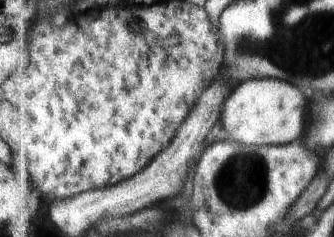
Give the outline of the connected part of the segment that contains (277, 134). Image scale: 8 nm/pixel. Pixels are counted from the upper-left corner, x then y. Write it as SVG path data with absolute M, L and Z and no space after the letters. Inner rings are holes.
M258 78L244 80L233 90L229 100L225 102L223 127L231 135L229 140L244 142L246 146L265 144L290 144L306 138L306 130L310 128L310 104L313 98L306 97L298 89L300 86L282 82L280 78Z

